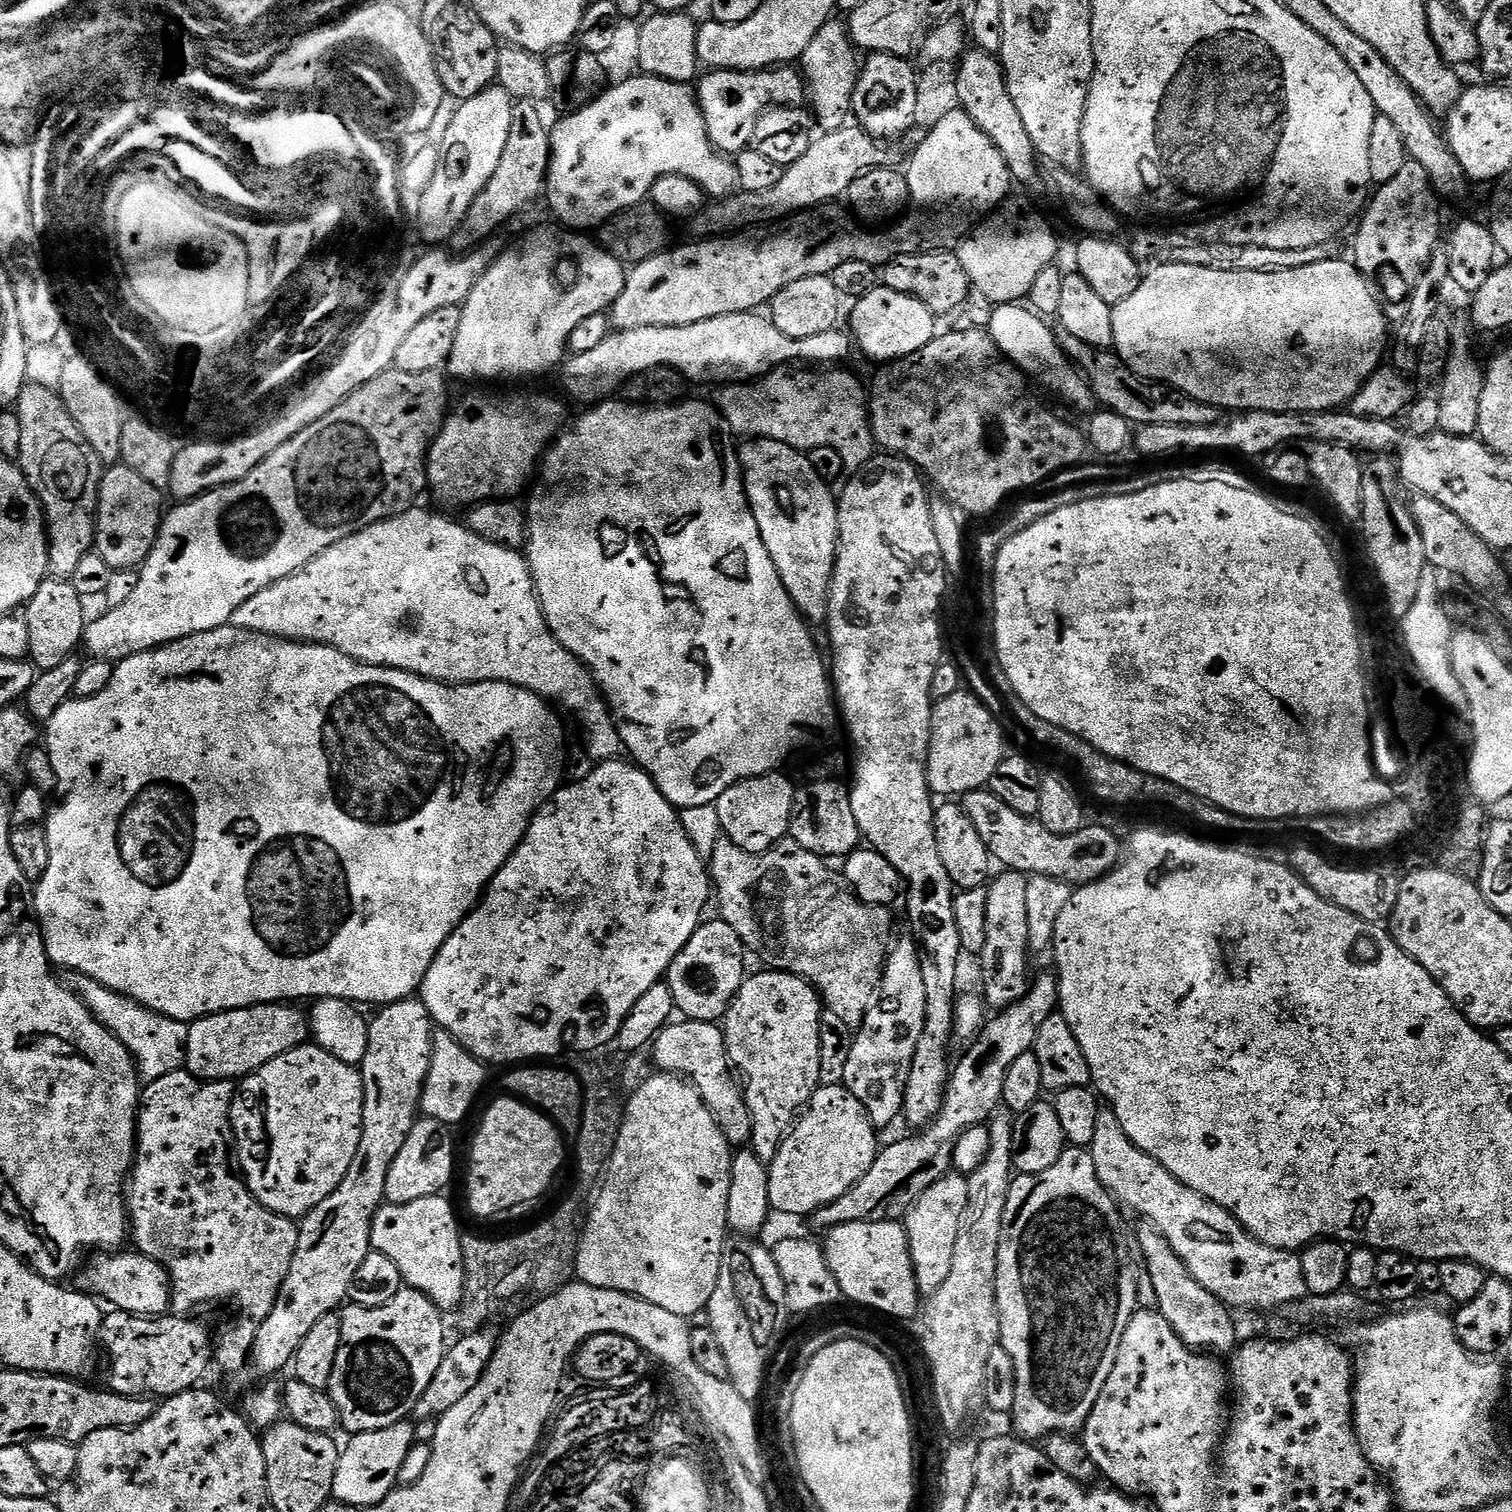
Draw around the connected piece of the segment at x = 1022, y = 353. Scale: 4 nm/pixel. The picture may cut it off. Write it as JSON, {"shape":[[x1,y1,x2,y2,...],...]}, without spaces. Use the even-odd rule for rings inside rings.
{"shape":[[1020,302,998,304,991,311,992,317,988,320,986,331,998,346,1000,355,1033,381,1041,380,1050,391,1057,392,1066,403,1073,404,1078,411,1091,413,1094,408,1092,386,1081,375,1076,365,1064,355,1057,333,1052,333,1052,328,1048,325,1051,323]]}

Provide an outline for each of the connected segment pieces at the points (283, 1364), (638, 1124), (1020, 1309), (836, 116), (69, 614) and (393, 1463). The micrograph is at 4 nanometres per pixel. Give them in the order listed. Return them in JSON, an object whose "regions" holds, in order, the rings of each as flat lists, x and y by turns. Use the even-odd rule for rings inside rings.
{"regions":[[[418,998,399,1000,396,1004,386,1004,379,1009,376,1017,371,1017,368,1025,368,1049,366,1058,358,1065,358,1071,364,1087,364,1105,362,1106,362,1138,358,1142,358,1154,346,1170,346,1178,314,1210,299,1221,298,1246,290,1262,290,1270,280,1287,280,1296,276,1299,274,1310,258,1325,256,1341,250,1357,251,1367,256,1367,264,1378,272,1378,275,1372,289,1367,292,1355,302,1346,302,1338,314,1327,314,1322,326,1314,336,1312,348,1300,348,1287,358,1274,358,1266,368,1257,372,1242,372,1220,376,1211,385,1203,386,1174,398,1158,398,1150,406,1143,410,1130,415,1126,420,1112,420,1095,432,1065,432,1045,434,1043,434,1025,428,1017,424,1003]],[[652,1074,641,1083,640,1087,631,1093,632,1096,623,1105,624,1120,618,1130,618,1142,614,1146,612,1156,608,1159,606,1175,599,1189,600,1197,582,1224,582,1231,578,1236,576,1251,576,1272,579,1283,589,1284,595,1288,618,1290,631,1296,642,1298,646,1302,654,1302,654,1306,662,1306,662,1310,670,1310,670,1314,678,1314,685,1318,692,1318,695,1312,703,1313,708,1307,710,1298,716,1289,720,1264,724,1260,726,1244,724,1235,729,1235,728,1219,726,1218,726,1202,730,1198,730,1170,732,1169,733,1149,722,1134,718,1122,710,1114,710,1110,700,1101,700,1096,689,1081,671,1074]],[[1065,1147,1064,1153,1050,1166,1038,1174,1029,1176,1017,1175,1013,1179,1008,1197,1006,1210,1002,1214,1002,1232,998,1246,998,1266,996,1267,996,1305,1000,1319,999,1347,1010,1354,1010,1362,1014,1364,1014,1406,1010,1419,1016,1429,1017,1437,1029,1442,1043,1441,1046,1436,1053,1436,1055,1432,1076,1434,1081,1431,1090,1414,1094,1410,1094,1402,1098,1402,1098,1394,1102,1394,1102,1386,1106,1386,1106,1378,1110,1378,1110,1370,1114,1370,1114,1358,1118,1350,1118,1342,1122,1342,1122,1334,1130,1322,1133,1312,1137,1311,1136,1288,1132,1285,1132,1276,1124,1272,1120,1260,1116,1257,1116,1240,1108,1229,1108,1220,1116,1216,1117,1201,1111,1192,1102,1186,1098,1178,1098,1170,1094,1170,1094,1158,1088,1148]],[[840,18,828,20,826,26,822,26,818,34,814,34,810,46,806,46,806,50,800,55,798,64,810,93,810,104,812,100,812,106,816,110,814,120,819,127,821,124,824,132,833,132,849,123,852,95,861,69,858,60,856,64,856,55,858,49,852,43,852,37,848,35,848,25]],[[46,578,38,586,34,598,30,598,22,615,26,630,30,634,28,656,37,669,47,670,66,662,73,655,75,648,81,647,86,627,84,604,80,601,80,592,75,583,67,580]],[[406,1419,394,1426,386,1426,386,1430,355,1433,349,1440,352,1441,341,1447,338,1470,334,1470,332,1500,338,1504,349,1504,357,1510,378,1506,378,1502,385,1500,399,1485,402,1462,415,1444,415,1423]]]}

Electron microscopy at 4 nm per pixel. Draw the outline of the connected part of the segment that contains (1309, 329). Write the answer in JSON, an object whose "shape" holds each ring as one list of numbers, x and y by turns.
{"shape":[[1337,258,1335,260,1327,260,1326,262,1314,262,1310,266,1298,266,1294,270,1282,270,1274,274,1250,274,1249,272,1227,272,1226,270,1210,270,1206,266,1186,266,1185,264,1156,264,1153,272,1143,277,1138,286,1138,290,1134,290,1134,294,1130,294,1130,298,1126,298,1126,302,1118,302,1112,305,1112,317,1114,318,1114,351,1117,356,1123,360,1130,371,1136,372,1139,376,1144,377,1149,382,1159,382,1167,384,1171,387,1184,392,1187,396,1192,396,1196,400,1200,400,1203,404,1212,404,1217,410,1224,408,1236,408,1237,413,1245,412,1331,412,1340,410,1345,407,1353,398,1354,394,1358,394,1358,390,1366,382,1366,378,1370,378,1370,374,1374,374,1376,369,1381,367,1384,356,1384,347,1388,344,1388,320,1384,317,1384,312,1380,309,1381,301,1378,299,1377,293,1374,291,1373,285,1365,280,1360,271,1357,270,1355,263,1351,259]]}

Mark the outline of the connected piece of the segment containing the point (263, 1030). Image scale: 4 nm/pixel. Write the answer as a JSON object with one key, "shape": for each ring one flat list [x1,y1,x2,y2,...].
{"shape":[[288,1002,275,1004,255,1004,253,1008,235,1008,229,1012,216,1012,212,1016,203,1016,201,1020,194,1020,188,1024,188,1041,184,1051,186,1070,199,1080,231,1080,239,1081,257,1072,266,1062,286,1054,290,1050,300,1048,310,1040,310,1020,307,1015,299,1012,299,1007]]}

